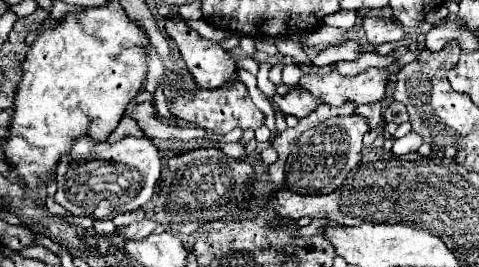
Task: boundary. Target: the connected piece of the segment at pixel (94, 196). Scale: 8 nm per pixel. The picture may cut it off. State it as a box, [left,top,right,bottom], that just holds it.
[55,136,161,220]

